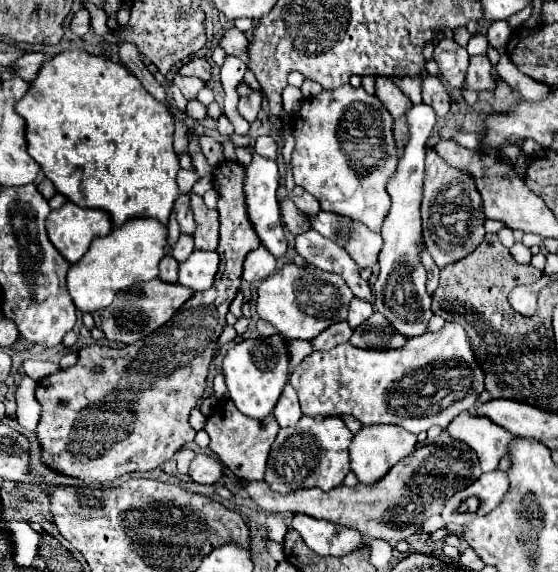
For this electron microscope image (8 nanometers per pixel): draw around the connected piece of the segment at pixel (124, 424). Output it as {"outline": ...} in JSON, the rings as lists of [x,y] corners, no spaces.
{"outline":[[[222,162],[214,174],[214,184],[220,194],[218,214],[220,214],[220,270],[216,274],[214,286],[206,292],[194,292],[186,304],[156,332],[122,348],[110,348],[102,344],[84,346],[78,350],[78,362],[68,370],[58,370],[42,378],[36,386],[36,400],[42,406],[36,436],[40,442],[42,462],[58,474],[80,478],[86,484],[112,482],[128,472],[148,472],[168,462],[184,444],[192,442],[196,432],[188,422],[190,412],[196,408],[198,400],[206,388],[208,366],[216,352],[216,342],[226,326],[226,314],[230,302],[238,294],[242,282],[242,262],[248,252],[260,246],[256,232],[248,220],[242,196],[244,168],[238,162]]]}

